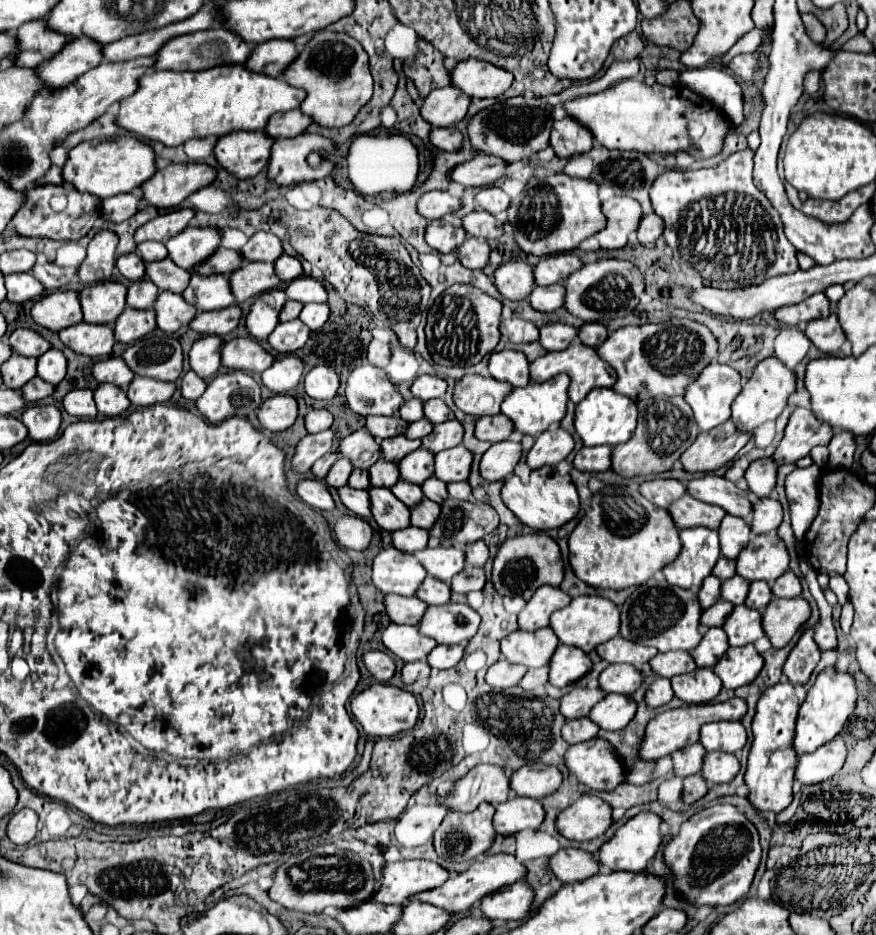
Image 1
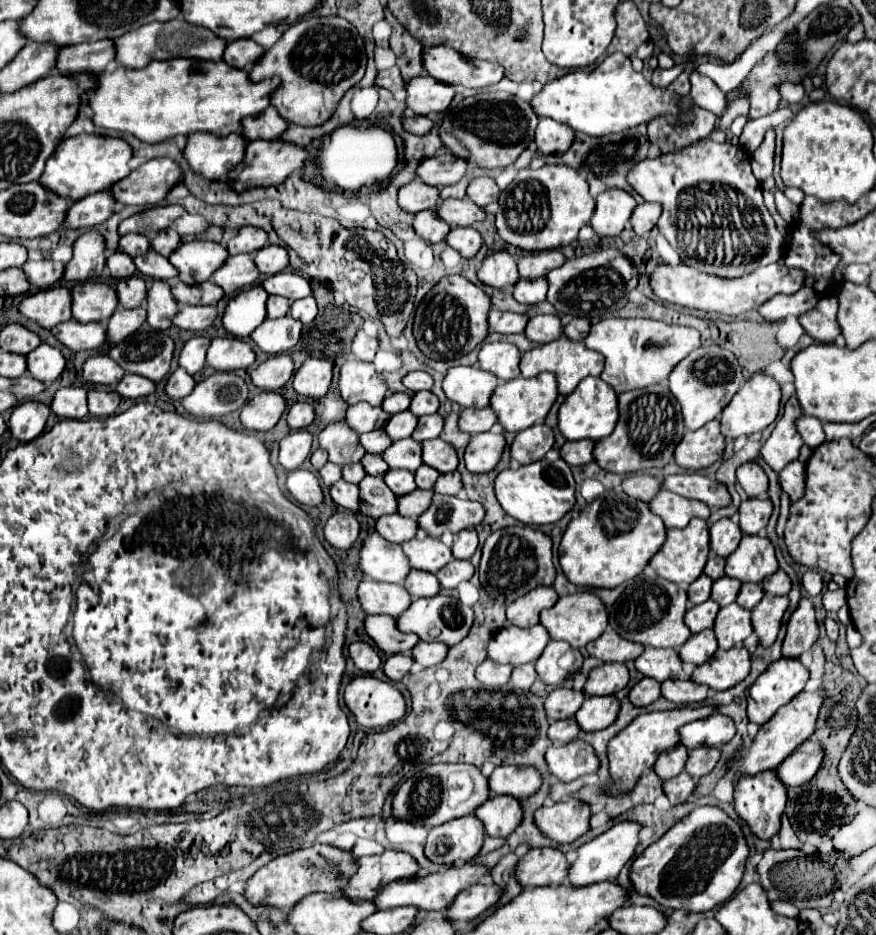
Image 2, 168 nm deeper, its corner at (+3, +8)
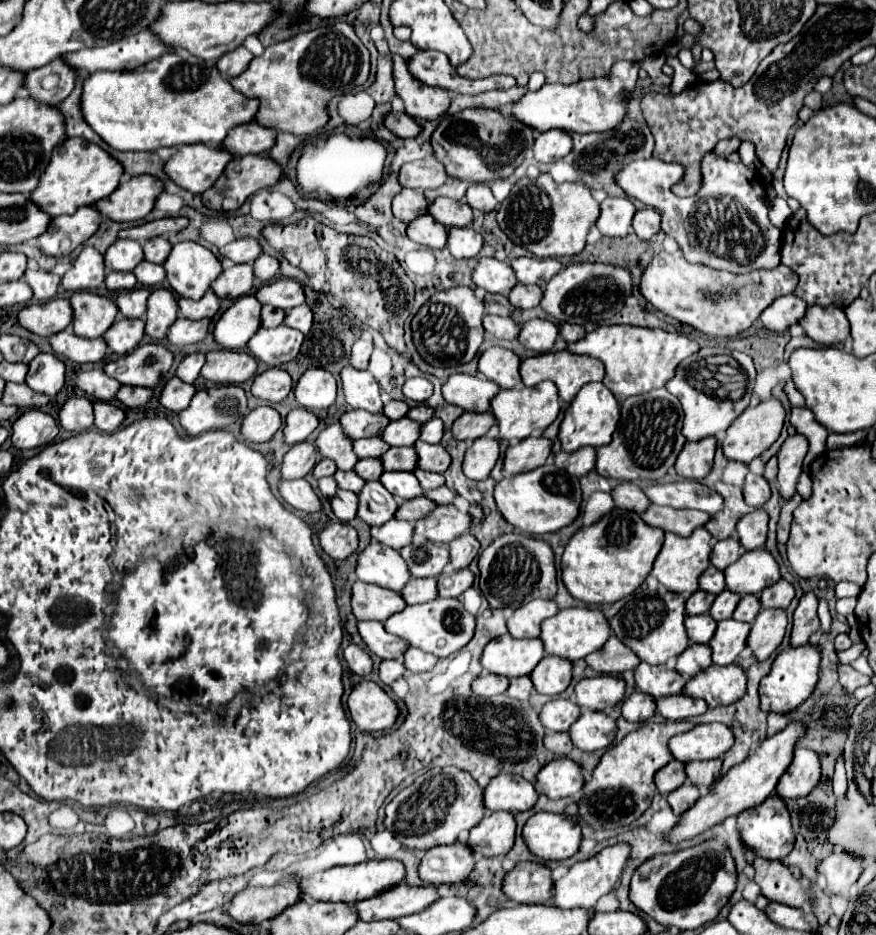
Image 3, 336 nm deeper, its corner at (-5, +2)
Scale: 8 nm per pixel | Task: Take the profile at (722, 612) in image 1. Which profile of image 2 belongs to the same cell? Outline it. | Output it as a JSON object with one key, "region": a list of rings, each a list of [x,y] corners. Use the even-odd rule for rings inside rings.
{"region":[[[708,600],[704,604],[698,604],[698,606],[692,606],[686,616],[684,616],[684,624],[690,628],[692,634],[698,634],[702,630],[708,630],[714,626],[714,618],[718,614],[718,606],[716,602]]]}

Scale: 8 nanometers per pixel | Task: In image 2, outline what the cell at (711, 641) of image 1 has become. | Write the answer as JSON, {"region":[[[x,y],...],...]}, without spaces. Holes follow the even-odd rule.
{"region":[[[704,630],[698,634],[692,634],[682,646],[680,646],[680,660],[682,662],[692,662],[696,666],[704,664],[708,658],[712,658],[712,654],[718,650],[716,646],[716,636],[712,634],[712,630]]]}

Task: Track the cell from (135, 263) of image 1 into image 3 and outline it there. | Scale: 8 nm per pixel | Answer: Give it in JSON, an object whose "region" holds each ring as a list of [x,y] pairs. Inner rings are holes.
{"region":[[[108,272],[106,286],[110,290],[132,290],[136,286],[136,276],[132,272]]]}

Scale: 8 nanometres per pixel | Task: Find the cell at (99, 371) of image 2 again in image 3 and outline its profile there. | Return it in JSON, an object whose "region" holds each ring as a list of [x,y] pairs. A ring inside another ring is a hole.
{"region":[[[90,370],[78,376],[78,386],[98,400],[112,400],[122,386],[118,380],[112,380],[104,370]]]}

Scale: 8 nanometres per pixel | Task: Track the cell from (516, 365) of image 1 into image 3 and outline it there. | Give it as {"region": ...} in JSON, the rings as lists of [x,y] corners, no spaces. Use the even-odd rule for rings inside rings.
{"region":[[[488,348],[482,352],[478,372],[488,380],[500,384],[500,388],[520,388],[520,358],[506,348]]]}

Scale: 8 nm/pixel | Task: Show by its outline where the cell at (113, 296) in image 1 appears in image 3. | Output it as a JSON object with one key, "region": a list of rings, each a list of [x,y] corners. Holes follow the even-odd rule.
{"region":[[[76,292],[70,296],[74,308],[74,332],[82,338],[102,336],[116,320],[118,308],[110,296],[100,296],[94,292]]]}

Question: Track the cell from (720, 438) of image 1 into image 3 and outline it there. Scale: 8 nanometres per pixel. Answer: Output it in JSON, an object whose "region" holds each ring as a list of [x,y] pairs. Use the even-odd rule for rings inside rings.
{"region":[[[716,436],[698,442],[686,442],[684,450],[676,460],[676,472],[690,480],[702,480],[712,470],[716,446],[718,446]]]}

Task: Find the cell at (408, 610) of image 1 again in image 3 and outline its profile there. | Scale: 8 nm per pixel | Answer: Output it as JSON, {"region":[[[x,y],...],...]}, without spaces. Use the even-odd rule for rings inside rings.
{"region":[[[356,582],[352,588],[352,612],[358,620],[384,622],[388,616],[406,608],[404,598],[388,588],[376,584]]]}

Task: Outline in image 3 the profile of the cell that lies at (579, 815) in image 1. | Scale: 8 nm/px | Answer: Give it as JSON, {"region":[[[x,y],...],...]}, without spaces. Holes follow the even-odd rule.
{"region":[[[556,812],[534,814],[526,822],[522,836],[530,852],[544,860],[566,860],[578,852],[582,842],[580,824]]]}

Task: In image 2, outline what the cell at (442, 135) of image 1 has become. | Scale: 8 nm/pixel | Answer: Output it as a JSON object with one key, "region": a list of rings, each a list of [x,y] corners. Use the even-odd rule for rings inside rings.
{"region":[[[404,112],[402,116],[402,128],[410,134],[416,134],[416,136],[424,136],[430,132],[432,128],[432,120],[428,116],[416,116],[416,114],[410,114],[410,112]]]}

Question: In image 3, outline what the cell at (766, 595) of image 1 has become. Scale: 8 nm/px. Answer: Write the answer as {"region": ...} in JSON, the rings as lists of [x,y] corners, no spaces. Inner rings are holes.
{"region":[[[744,596],[740,600],[740,604],[736,606],[732,618],[740,620],[740,622],[750,622],[752,624],[752,620],[756,618],[758,612],[760,612],[760,600],[758,600],[758,596]]]}

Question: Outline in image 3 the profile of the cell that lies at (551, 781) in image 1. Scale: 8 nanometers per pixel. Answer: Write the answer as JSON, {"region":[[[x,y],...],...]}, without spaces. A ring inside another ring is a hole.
{"region":[[[498,774],[484,788],[484,804],[488,810],[522,812],[530,810],[538,800],[534,784],[524,780],[520,774]]]}

